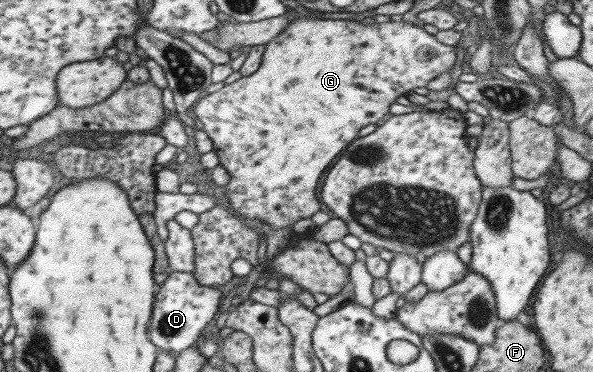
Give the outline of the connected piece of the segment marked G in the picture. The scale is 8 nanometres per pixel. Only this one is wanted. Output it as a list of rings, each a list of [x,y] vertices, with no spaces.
[[[292,17],[284,29],[276,37],[265,43],[264,52],[258,69],[246,77],[240,77],[235,82],[223,85],[217,91],[206,94],[196,101],[192,111],[196,119],[202,123],[202,130],[212,142],[212,148],[218,157],[220,164],[229,174],[230,179],[224,188],[226,199],[233,211],[237,211],[240,217],[250,221],[263,221],[270,225],[271,229],[290,229],[291,225],[305,217],[320,211],[320,203],[316,199],[316,183],[322,175],[322,171],[330,165],[330,161],[346,148],[356,138],[358,130],[366,125],[376,123],[378,119],[387,114],[389,105],[396,103],[396,97],[405,95],[416,87],[426,87],[426,83],[434,79],[442,72],[447,72],[456,60],[456,49],[449,45],[442,45],[436,41],[435,35],[430,35],[421,27],[413,23],[400,22],[375,22],[372,25],[363,25],[358,21],[347,21],[342,19],[316,19],[316,17]]]

